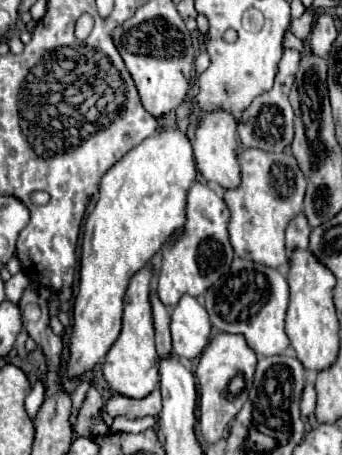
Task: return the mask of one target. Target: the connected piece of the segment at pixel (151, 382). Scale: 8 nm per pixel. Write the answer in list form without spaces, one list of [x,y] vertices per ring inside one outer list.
[[[153,266],[141,268],[129,282],[125,292],[125,312],[123,312],[123,330],[103,362],[103,376],[109,382],[111,390],[129,396],[143,398],[153,392],[159,384],[159,356],[155,352],[155,328],[151,314],[151,278]]]

